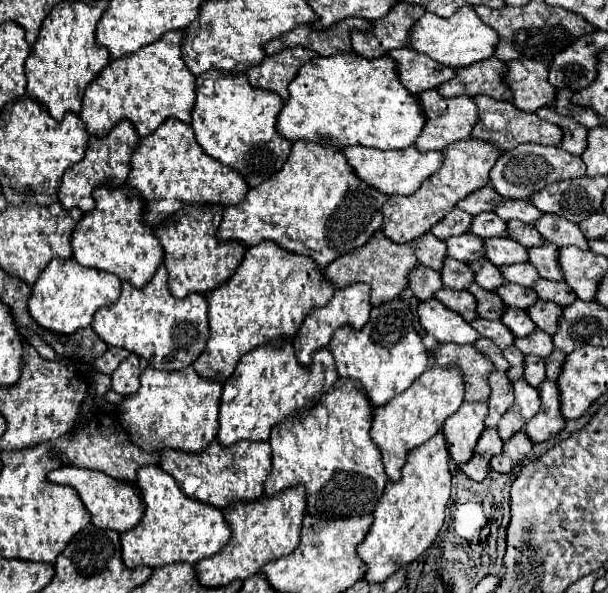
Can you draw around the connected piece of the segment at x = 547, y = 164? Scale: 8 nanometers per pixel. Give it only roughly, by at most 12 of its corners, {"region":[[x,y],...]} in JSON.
{"region":[[517,145],[489,171],[507,199],[529,199],[549,183],[583,177],[561,147]]}

